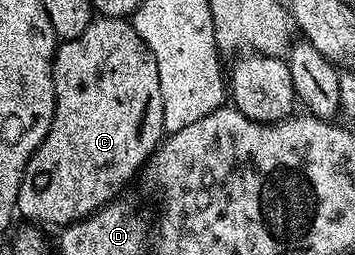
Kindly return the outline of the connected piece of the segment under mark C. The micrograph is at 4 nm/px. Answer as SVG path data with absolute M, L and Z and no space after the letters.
M115 16L95 18L87 26L87 30L83 30L83 34L79 34L79 38L58 43L57 52L53 56L53 89L57 95L53 121L43 138L43 142L34 150L27 162L23 182L19 186L19 194L17 195L16 211L22 212L29 219L26 221L36 222L41 226L46 226L45 224L64 226L74 224L76 220L86 220L92 212L97 212L106 204L118 199L124 193L121 191L128 186L129 179L137 171L138 175L146 167L149 157L157 151L158 144L166 135L165 119L163 118L163 94L159 86L159 66L155 66L155 54L151 54L147 42L143 42L143 38L139 38L139 34L133 29L133 25L128 19Z

